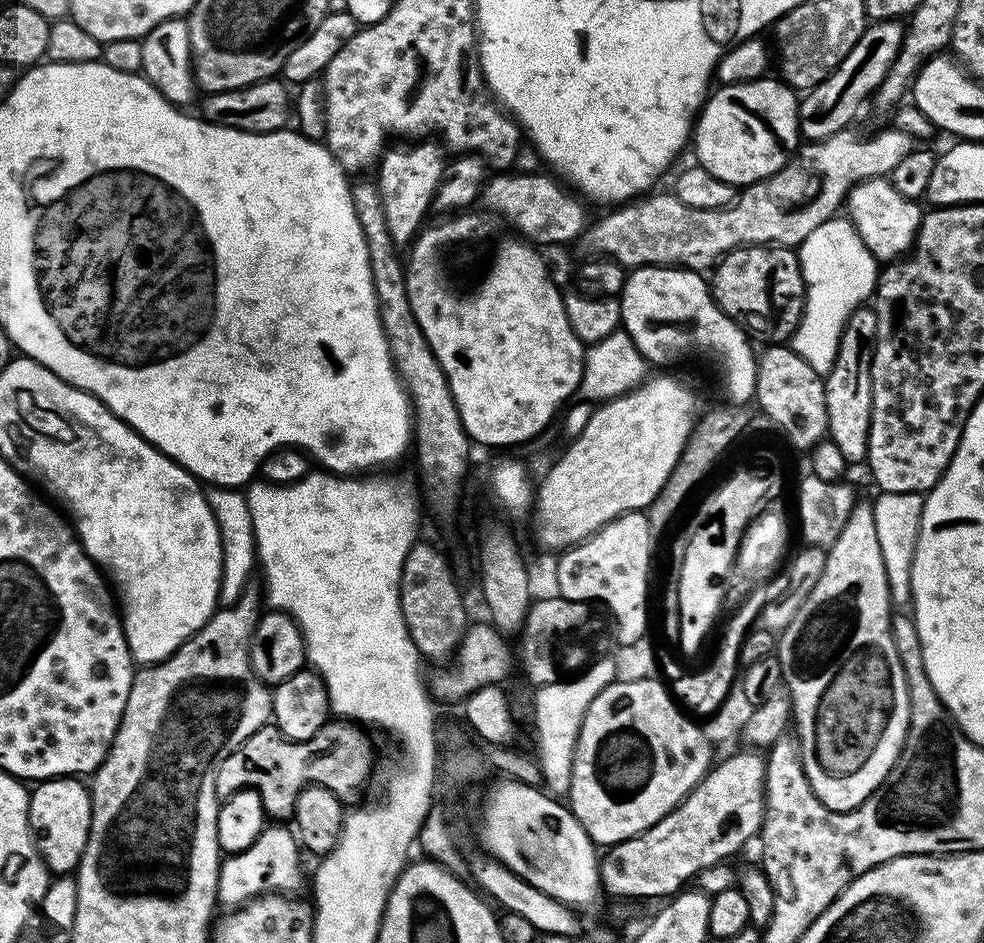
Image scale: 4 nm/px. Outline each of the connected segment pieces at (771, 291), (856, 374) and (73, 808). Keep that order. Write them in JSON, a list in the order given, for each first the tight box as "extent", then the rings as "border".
[{"extent":[710,244,804,342],"border":[[[745,244],[727,252],[715,265],[712,274],[710,287],[717,304],[727,305],[728,292],[744,291],[740,296],[738,320],[745,329],[761,332],[769,336],[769,341],[784,342],[800,325],[800,315],[804,312],[804,275],[800,269],[800,257],[791,247]]]},{"extent":[825,306,876,463],"border":[[[861,306],[852,312],[840,337],[839,354],[835,366],[825,379],[827,435],[838,446],[845,463],[863,463],[868,453],[870,406],[873,387],[870,383],[872,346],[876,335],[876,314],[868,306]]]},{"extent":[28,778,92,874],"border":[[[53,778],[37,783],[30,792],[28,825],[32,827],[40,858],[52,874],[75,873],[86,850],[92,825],[92,798],[89,789],[80,782],[76,778]]]}]

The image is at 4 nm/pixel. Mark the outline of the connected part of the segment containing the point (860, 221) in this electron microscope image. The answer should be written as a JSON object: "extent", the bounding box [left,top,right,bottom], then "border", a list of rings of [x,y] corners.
{"extent":[846,176,922,262],"border":[[[876,176],[873,180],[862,180],[853,184],[846,197],[846,212],[856,233],[880,262],[891,262],[903,257],[911,249],[922,219],[922,208],[915,199],[898,194],[891,179]]]}

